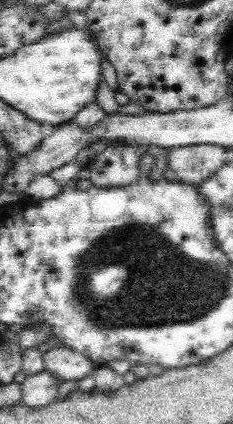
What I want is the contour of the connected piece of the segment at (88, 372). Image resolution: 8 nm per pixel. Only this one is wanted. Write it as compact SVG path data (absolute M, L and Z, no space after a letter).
M62 346L52 348L43 355L43 358L46 370L57 373L61 379L70 379L70 381L80 381L86 376L93 376L98 365L101 366L82 354L74 353Z

